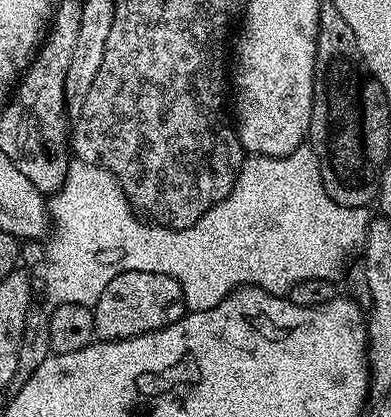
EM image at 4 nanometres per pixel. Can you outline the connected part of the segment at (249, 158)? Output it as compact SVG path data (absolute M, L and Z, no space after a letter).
M309 146L296 148L296 150L286 156L246 155L241 161L241 170L237 173L237 181L231 190L231 194L227 194L227 198L223 198L214 208L207 210L203 214L203 218L196 220L189 228L165 228L162 224L146 222L138 215L133 205L129 203L128 198L125 197L125 191L106 168L102 168L100 164L88 164L79 159L74 159L70 163L63 186L59 191L52 193L51 202L51 228L53 233L48 237L48 240L50 239L49 242L47 240L48 263L45 265L43 279L45 279L45 292L53 299L52 303L54 305L87 304L92 306L99 298L99 294L103 294L103 290L107 290L107 282L111 282L111 278L131 270L143 270L151 274L167 274L171 278L178 280L185 290L185 306L190 312L211 310L211 306L219 306L219 302L223 302L223 298L231 295L236 288L246 286L261 288L265 292L274 294L289 294L292 293L297 284L308 284L310 281L319 280L333 282L336 281L336 276L343 275L345 267L349 264L349 259L352 256L357 258L362 255L365 246L365 236L368 234L371 221L371 216L367 214L368 211L365 208L348 208L342 204L336 204L329 197L327 190L323 186L323 178L319 170L319 158L313 152L312 147Z

